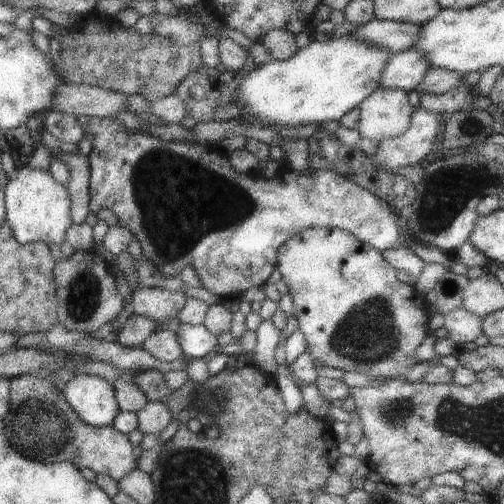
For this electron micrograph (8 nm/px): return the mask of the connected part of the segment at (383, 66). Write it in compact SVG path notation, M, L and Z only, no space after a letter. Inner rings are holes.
M350 35L325 41L313 41L300 49L292 58L273 59L255 66L254 70L243 78L235 91L235 97L241 103L246 118L241 117L238 121L261 124L263 127L269 126L272 130L288 128L293 124L306 125L316 122L319 126L325 121L339 121L346 112L360 106L368 95L372 95L380 87L402 89L407 93L415 90L430 67L432 66L427 56L421 50L414 48L393 53L389 48L375 47ZM250 115L254 117L253 121L247 119Z

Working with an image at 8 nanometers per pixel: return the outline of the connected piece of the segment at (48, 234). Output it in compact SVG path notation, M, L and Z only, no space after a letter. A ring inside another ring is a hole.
M28 165L17 169L7 188L8 221L13 226L16 239L22 244L55 242L60 245L62 241L65 241L66 230L74 223L73 218L70 218L71 196L68 196L68 191L60 182L52 178L48 169L32 168Z

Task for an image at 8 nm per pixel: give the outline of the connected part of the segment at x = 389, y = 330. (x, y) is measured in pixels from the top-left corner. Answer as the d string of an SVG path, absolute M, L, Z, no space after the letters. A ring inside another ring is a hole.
M310 227L305 231L300 231L298 235L286 240L284 246L278 252L276 267L281 274L281 279L288 288L288 294L293 298L294 312L296 320L298 320L298 336L306 339L308 350L312 356L315 366L331 366L340 370L350 371L356 370L362 374L371 374L378 379L396 379L400 374L404 374L408 368L414 366L414 354L416 348L422 344L422 340L426 338L426 322L428 322L428 310L426 307L428 302L426 296L416 290L416 286L410 286L409 283L402 284L396 278L396 270L382 255L378 249L372 248L365 241L358 240L358 237L349 232L340 230L339 228L326 227Z

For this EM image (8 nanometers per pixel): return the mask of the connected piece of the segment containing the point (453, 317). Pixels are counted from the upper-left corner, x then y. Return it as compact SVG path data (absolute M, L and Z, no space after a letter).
M462 306L458 309L451 309L443 315L443 326L448 330L448 337L459 346L476 342L478 336L483 334L483 317Z

